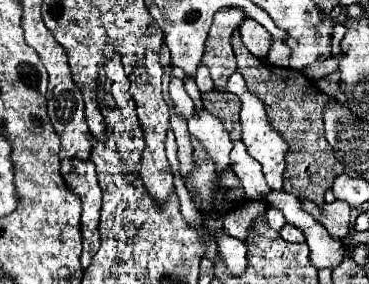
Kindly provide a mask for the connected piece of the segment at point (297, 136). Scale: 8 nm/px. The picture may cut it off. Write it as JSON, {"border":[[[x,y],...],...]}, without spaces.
{"border":[[[233,33],[231,45],[235,49],[235,57],[239,65],[237,71],[245,77],[247,89],[265,101],[265,109],[273,129],[277,129],[289,143],[291,153],[287,157],[287,169],[283,173],[285,177],[283,189],[287,193],[293,193],[295,197],[309,199],[317,205],[323,205],[325,191],[343,173],[343,165],[335,159],[323,133],[323,111],[325,111],[325,105],[331,101],[331,97],[321,93],[317,85],[311,79],[307,79],[301,71],[273,67],[273,65],[267,65],[267,61],[261,61],[255,55],[251,55],[251,51],[243,45],[239,33]]]}

